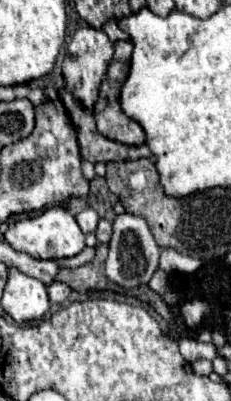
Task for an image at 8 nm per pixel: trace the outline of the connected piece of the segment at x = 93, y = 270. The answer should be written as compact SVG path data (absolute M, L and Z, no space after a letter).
M98 244L96 250L96 258L76 270L72 268L64 268L60 270L60 274L56 276L58 282L68 284L72 290L76 292L88 292L88 290L112 290L112 292L122 292L124 288L120 288L118 284L112 284L112 280L108 280L108 276L104 274L104 260L108 254L108 246L106 244Z

